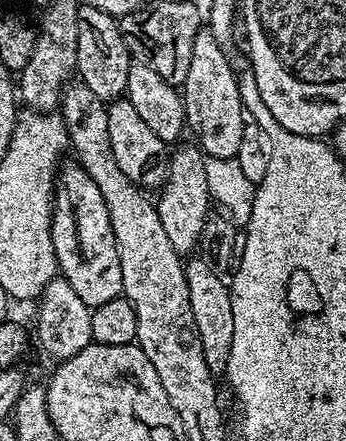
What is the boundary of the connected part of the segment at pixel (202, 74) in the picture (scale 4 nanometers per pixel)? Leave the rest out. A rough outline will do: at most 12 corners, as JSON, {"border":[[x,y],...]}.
{"border":[[209,28],[181,83],[186,128],[208,158],[236,158],[238,76]]}

